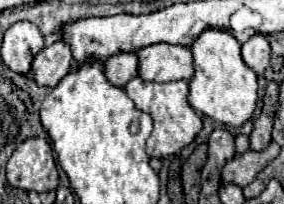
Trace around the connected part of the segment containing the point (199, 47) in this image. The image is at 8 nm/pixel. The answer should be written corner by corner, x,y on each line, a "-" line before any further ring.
205,29
191,45
195,77
189,81
189,105
205,117
229,127
241,127
253,117
259,99
257,73
241,57
241,43
223,29

